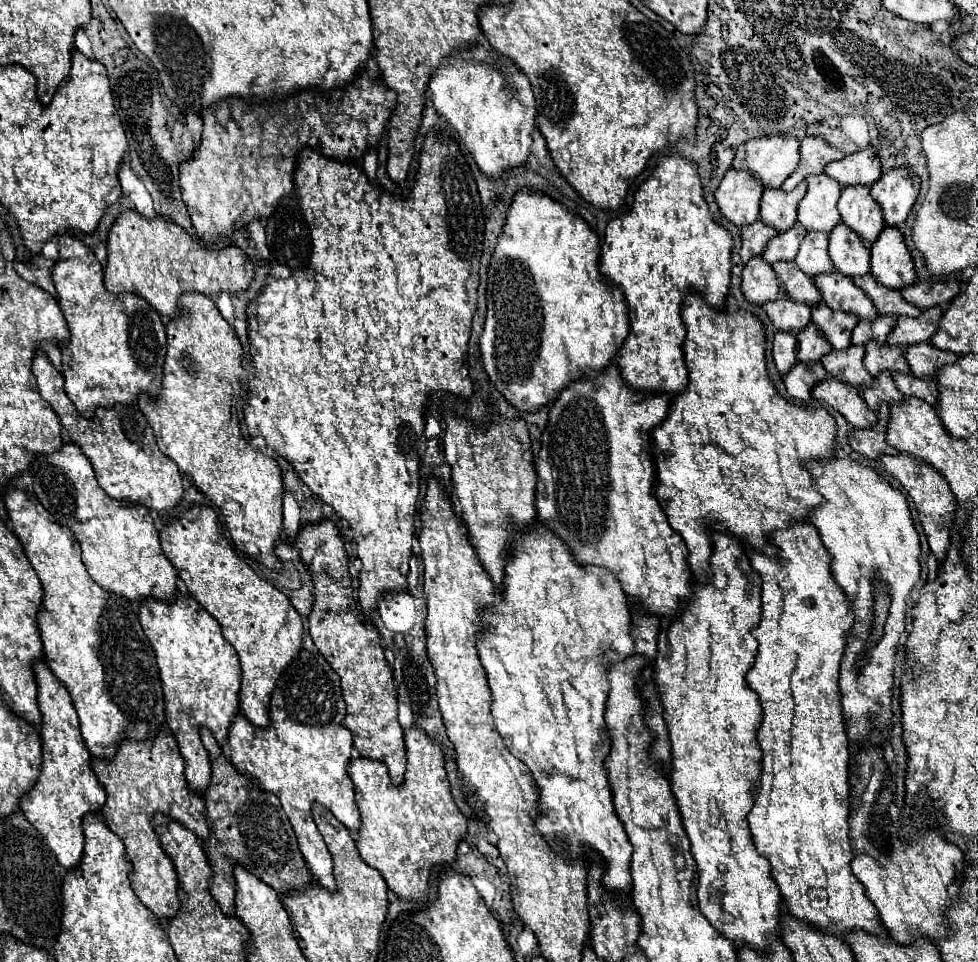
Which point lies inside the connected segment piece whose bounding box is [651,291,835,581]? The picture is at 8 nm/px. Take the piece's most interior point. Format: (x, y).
(731, 451)

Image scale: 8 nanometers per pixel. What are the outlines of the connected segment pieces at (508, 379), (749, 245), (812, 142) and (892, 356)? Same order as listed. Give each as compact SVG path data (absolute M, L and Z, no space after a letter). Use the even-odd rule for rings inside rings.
M523 189L523 193L515 193L515 201L509 205L503 231L499 235L497 247L493 251L493 257L491 257L491 263L487 269L487 319L485 319L485 329L483 329L479 347L481 347L483 367L485 367L491 383L519 411L537 411L537 409L545 407L547 403L555 401L557 393L561 389L565 389L571 381L575 381L581 375L595 377L595 373L601 373L607 365L611 365L617 359L617 351L621 349L623 341L629 335L627 303L625 303L623 291L619 291L617 285L609 285L607 279L603 277L603 273L599 271L599 255L601 255L599 237L589 229L589 225L583 217L569 211L565 205L561 205L559 201L551 199L545 193L527 193L527 189Z
M759 219L751 225L743 225L741 227L741 243L743 245L741 245L741 251L739 251L743 263L747 263L751 257L763 253L767 241L775 235L777 235L775 229L771 229L769 225L763 225L763 221L759 221Z
M811 135L801 139L799 155L801 155L801 161L795 173L791 173L791 177L787 177L787 181L783 183L783 191L793 191L795 185L803 181L807 175L823 173L827 163L839 161L845 157L839 149L835 149L833 145L827 145L827 141L821 141L821 137L811 137Z
M871 341L871 345L865 345L867 353L865 353L865 367L871 375L877 375L879 371L901 371L901 373L909 373L909 365L905 359L905 351L899 349L897 345L875 345L875 341Z

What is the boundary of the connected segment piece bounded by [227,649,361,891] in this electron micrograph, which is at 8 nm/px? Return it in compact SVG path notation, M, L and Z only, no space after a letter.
M301 649L291 665L287 665L285 673L281 673L269 705L271 725L267 727L253 725L241 713L231 721L227 735L231 763L239 773L253 775L267 791L279 797L313 877L325 889L333 891L335 879L331 855L313 823L309 807L313 801L323 803L349 831L357 831L361 825L353 797L353 783L347 773L353 739L349 729L343 727L345 701L339 675L321 653Z

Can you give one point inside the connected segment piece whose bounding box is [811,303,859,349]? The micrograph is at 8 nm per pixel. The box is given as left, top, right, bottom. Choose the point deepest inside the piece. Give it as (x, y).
(837, 327)

